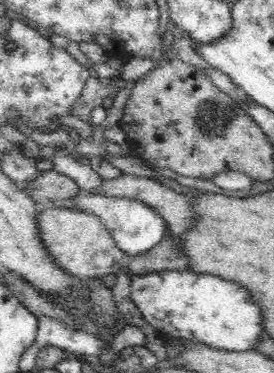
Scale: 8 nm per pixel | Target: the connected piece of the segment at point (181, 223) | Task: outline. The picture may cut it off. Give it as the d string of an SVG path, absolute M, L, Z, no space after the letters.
M121 174L113 179L104 179L100 188L96 189L97 195L105 197L127 197L129 199L138 199L153 208L165 221L169 223L172 236L180 236L187 231L196 220L196 215L190 207L190 201L185 194L179 194L171 188L165 187L155 179L146 177L137 177L133 175Z

